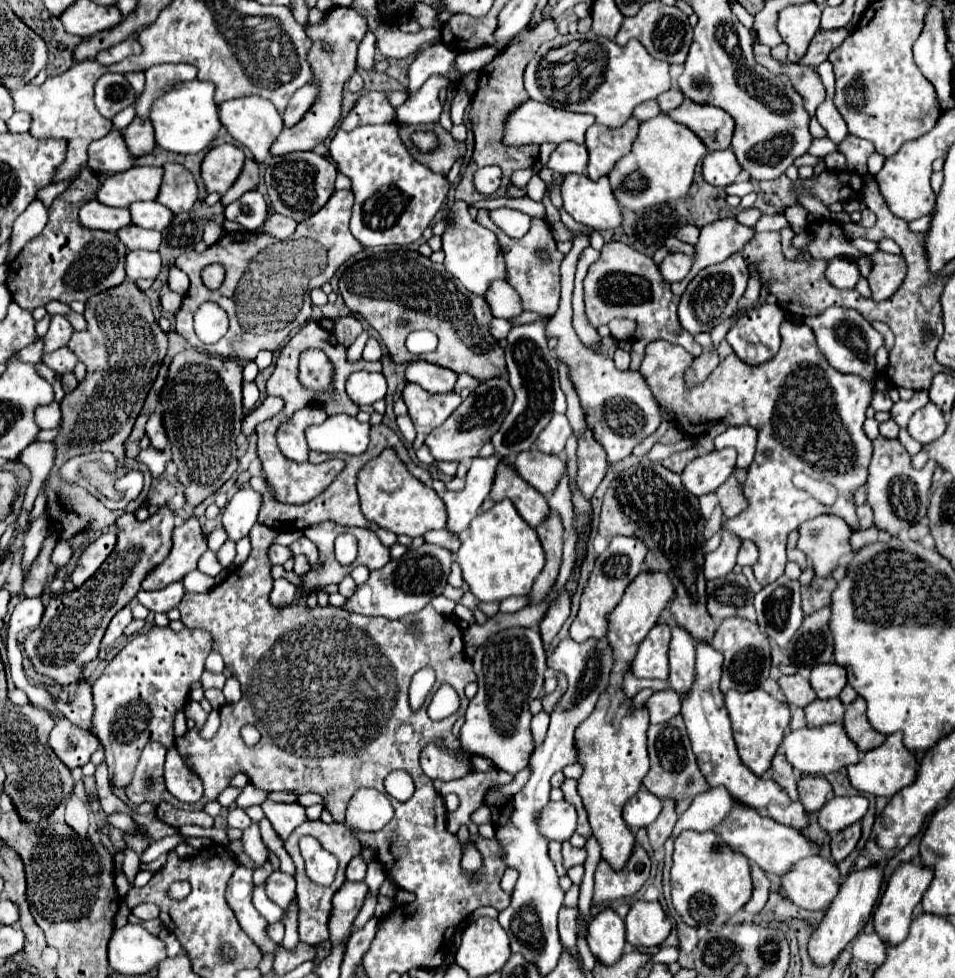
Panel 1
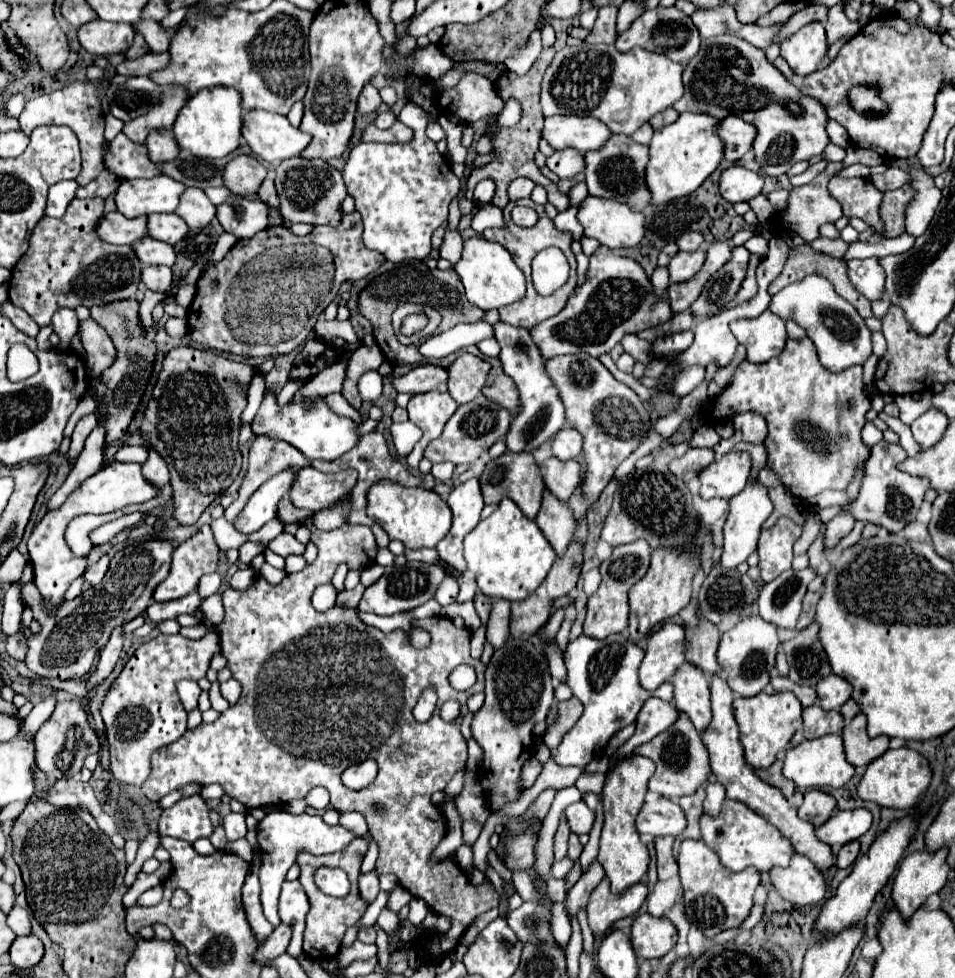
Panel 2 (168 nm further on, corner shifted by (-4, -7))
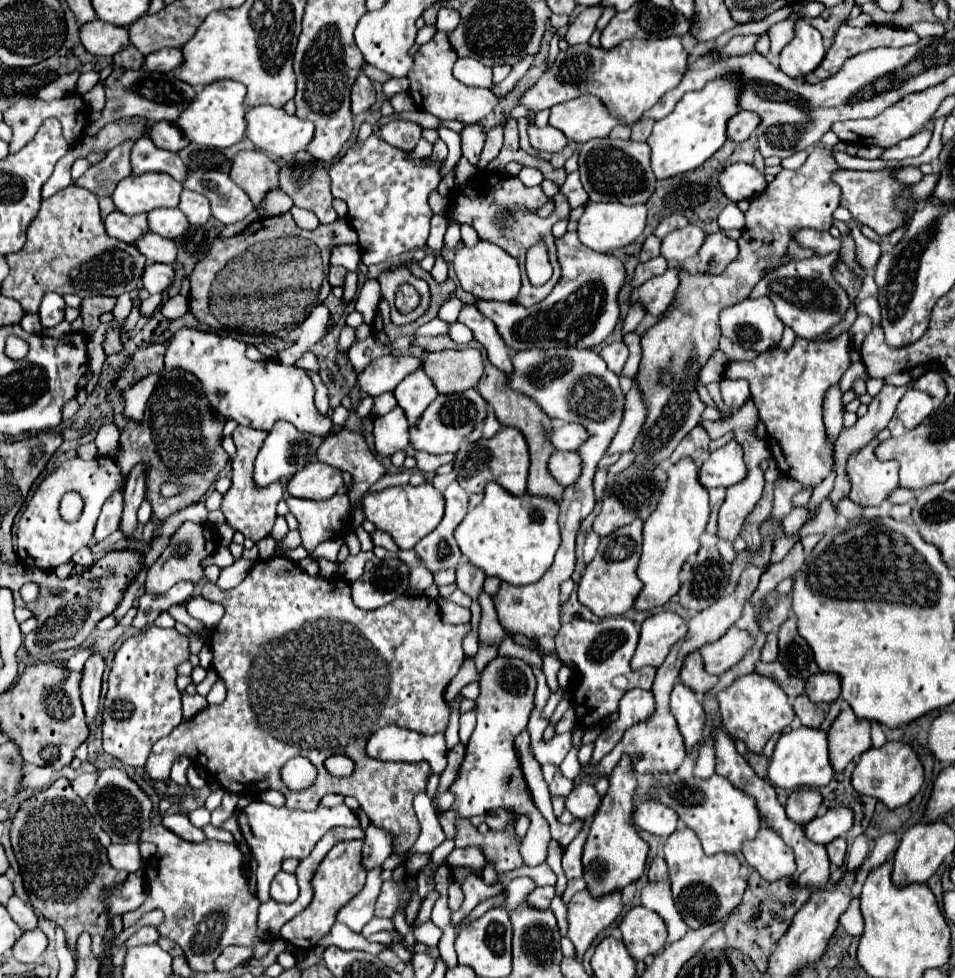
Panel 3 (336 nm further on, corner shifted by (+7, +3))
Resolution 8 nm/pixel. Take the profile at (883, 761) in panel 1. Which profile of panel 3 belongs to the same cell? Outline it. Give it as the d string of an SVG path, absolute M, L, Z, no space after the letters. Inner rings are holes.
M899 741L885 743L883 747L867 749L859 757L859 763L857 763L855 771L853 771L855 791L859 791L863 795L877 797L889 809L895 809L899 805L909 803L917 795L921 785L923 785L923 765L921 765L921 761L919 761L917 753L911 749L911 745L899 743ZM873 781L879 781L879 785L875 785Z

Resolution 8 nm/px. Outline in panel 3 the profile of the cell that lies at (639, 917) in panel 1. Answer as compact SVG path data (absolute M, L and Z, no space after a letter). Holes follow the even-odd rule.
M633 907L625 913L619 925L623 943L635 961L659 953L667 941L667 927L663 919L645 907Z

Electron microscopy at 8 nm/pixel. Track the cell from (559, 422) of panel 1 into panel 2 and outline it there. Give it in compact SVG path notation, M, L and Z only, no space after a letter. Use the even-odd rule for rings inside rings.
M570 427L560 429L558 435L552 441L552 453L560 461L580 457L580 453L582 453L582 435L578 431L570 429Z

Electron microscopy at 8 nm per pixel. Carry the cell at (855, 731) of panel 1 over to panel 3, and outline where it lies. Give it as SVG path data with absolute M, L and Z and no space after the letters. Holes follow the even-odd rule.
M849 707L843 709L829 729L829 761L831 761L833 769L837 773L843 771L855 757L865 753L869 747L871 747L871 723L867 719L855 717L853 709L849 709Z

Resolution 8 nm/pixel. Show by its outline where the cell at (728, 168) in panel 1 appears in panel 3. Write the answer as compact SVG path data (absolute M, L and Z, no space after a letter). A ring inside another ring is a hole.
M733 163L721 171L719 185L721 185L721 191L733 203L737 203L741 199L753 199L755 195L761 193L761 189L765 189L767 183L763 173L759 173L753 165Z

